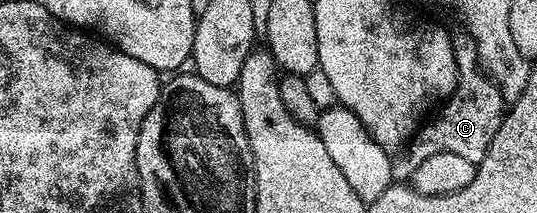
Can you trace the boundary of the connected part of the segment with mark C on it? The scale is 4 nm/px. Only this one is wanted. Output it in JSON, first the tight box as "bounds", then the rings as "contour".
{"bounds":[391,32,505,183],"contour":[[[460,32],[459,35],[456,33],[451,43],[459,73],[455,91],[442,103],[441,109],[434,117],[424,121],[416,129],[405,149],[391,158],[391,176],[396,183],[406,183],[423,160],[428,160],[429,156],[438,153],[453,153],[462,159],[479,163],[489,152],[489,144],[493,144],[493,136],[497,136],[497,128],[501,128],[503,123],[505,99],[495,81],[479,65],[477,44],[466,32]]]}

